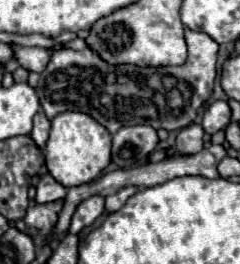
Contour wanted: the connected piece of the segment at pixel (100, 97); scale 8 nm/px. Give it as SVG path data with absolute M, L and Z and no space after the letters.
M185 29L189 57L179 67L109 65L93 49L55 51L41 71L37 95L49 119L63 111L81 111L99 121L113 135L125 125L151 125L153 129L177 131L191 125L209 99L217 77L219 45L205 33Z

